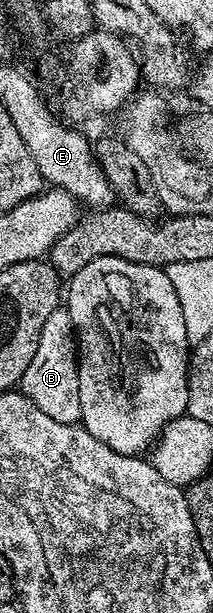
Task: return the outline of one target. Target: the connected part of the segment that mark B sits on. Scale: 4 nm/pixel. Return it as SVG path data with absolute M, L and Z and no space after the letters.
M59 308L44 320L44 328L40 332L40 344L36 344L36 356L32 356L32 364L24 372L20 383L21 393L25 394L40 412L52 416L52 420L60 420L60 424L78 424L82 421L80 412L80 380L78 379L78 340L74 337L72 316L66 309Z

